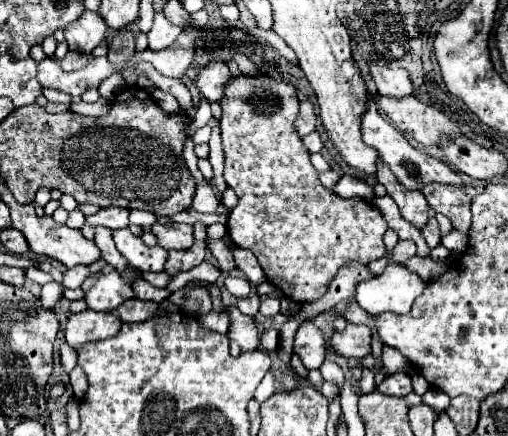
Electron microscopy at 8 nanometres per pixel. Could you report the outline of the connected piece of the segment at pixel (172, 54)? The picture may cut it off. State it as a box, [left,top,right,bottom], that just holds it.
[127,32,197,78]

